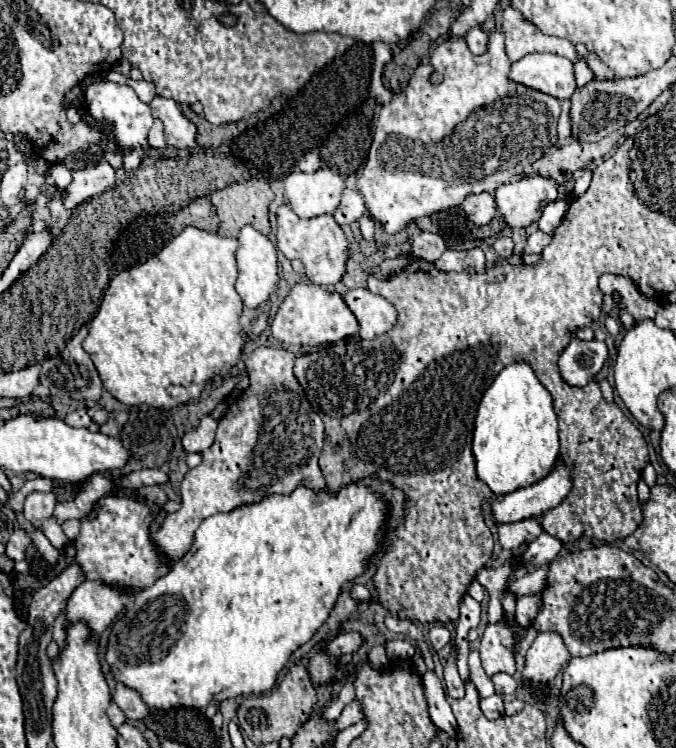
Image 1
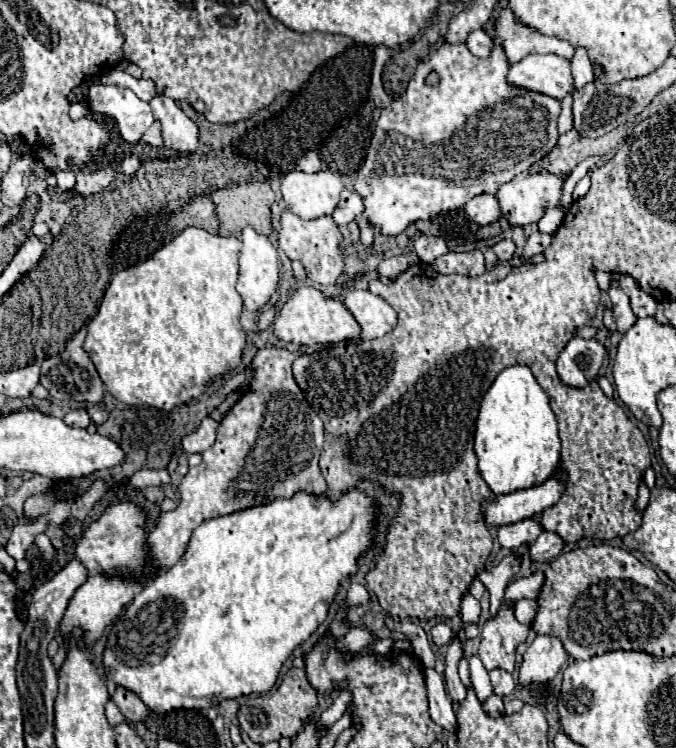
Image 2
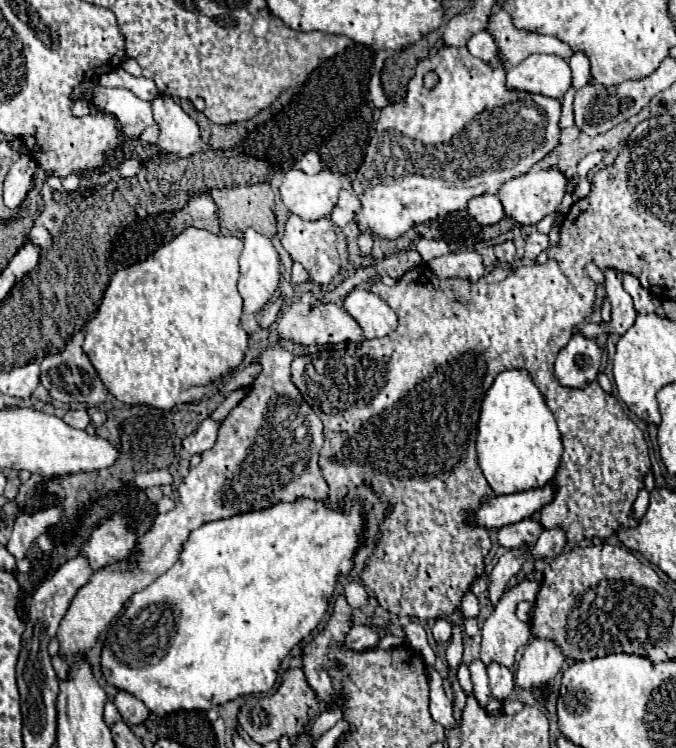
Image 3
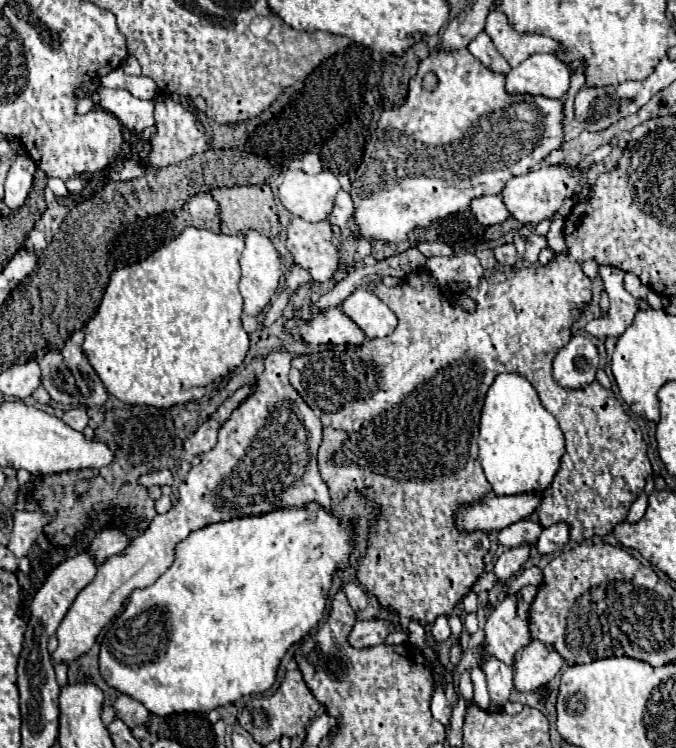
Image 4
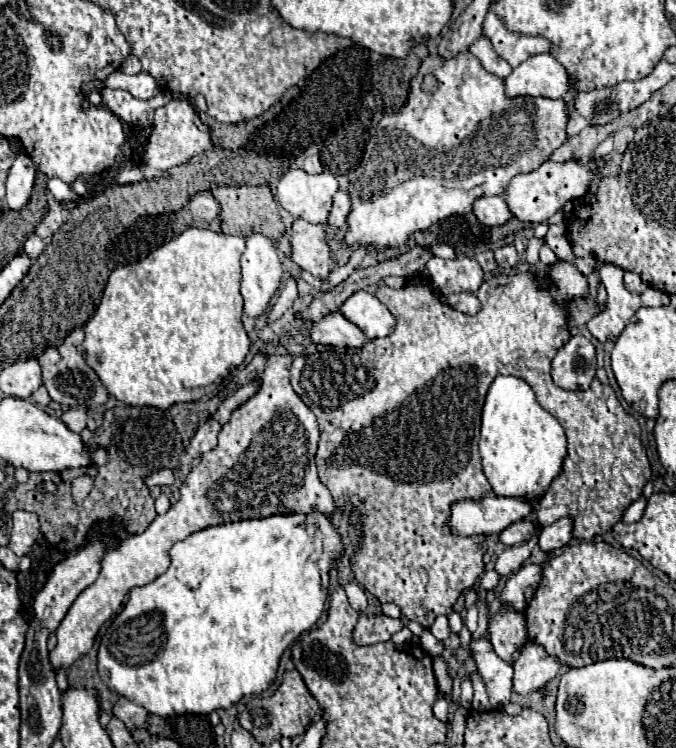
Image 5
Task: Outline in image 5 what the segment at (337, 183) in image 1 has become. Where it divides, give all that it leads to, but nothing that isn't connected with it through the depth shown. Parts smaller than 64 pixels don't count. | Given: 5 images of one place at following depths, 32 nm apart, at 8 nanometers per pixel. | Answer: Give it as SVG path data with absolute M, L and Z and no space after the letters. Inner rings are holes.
M288 170L276 186L276 200L294 218L324 224L336 190L338 180L330 172L312 176L304 170Z

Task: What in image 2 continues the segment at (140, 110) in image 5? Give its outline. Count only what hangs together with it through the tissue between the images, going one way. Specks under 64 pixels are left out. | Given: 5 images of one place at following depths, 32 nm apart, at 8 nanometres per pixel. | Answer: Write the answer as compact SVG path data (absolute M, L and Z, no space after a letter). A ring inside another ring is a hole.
M90 86L90 110L94 114L110 116L116 120L118 132L126 142L138 142L140 136L152 126L152 110L132 90L120 86Z

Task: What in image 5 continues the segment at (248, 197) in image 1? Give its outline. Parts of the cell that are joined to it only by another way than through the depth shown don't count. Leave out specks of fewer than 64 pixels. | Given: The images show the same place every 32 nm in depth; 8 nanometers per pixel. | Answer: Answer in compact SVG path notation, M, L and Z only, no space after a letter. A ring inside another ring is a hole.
M220 186L212 190L214 198L222 206L222 232L232 236L264 234L270 240L280 240L286 232L284 222L278 214L278 204L268 186Z

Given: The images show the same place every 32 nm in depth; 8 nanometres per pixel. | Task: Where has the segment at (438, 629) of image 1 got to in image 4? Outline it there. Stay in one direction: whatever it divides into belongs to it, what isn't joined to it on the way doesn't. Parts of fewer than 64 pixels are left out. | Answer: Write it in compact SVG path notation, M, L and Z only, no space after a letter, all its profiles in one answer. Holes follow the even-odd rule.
M438 616L436 622L430 628L430 634L436 638L436 642L444 642L450 636L450 626L448 626L448 618L446 616Z

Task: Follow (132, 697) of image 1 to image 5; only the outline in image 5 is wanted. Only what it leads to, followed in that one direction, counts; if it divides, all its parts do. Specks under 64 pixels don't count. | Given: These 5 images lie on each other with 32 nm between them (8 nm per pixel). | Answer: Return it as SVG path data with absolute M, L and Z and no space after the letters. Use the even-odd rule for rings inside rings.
M120 698L116 702L116 706L114 706L114 716L118 720L122 720L126 724L126 728L132 732L136 728L144 728L148 712L142 706L138 706L138 704L134 704L134 702L126 700L126 698Z

